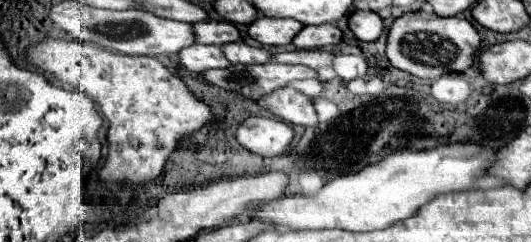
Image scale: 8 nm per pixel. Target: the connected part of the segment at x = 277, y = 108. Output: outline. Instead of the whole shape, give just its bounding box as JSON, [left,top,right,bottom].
[257,87,317,127]

